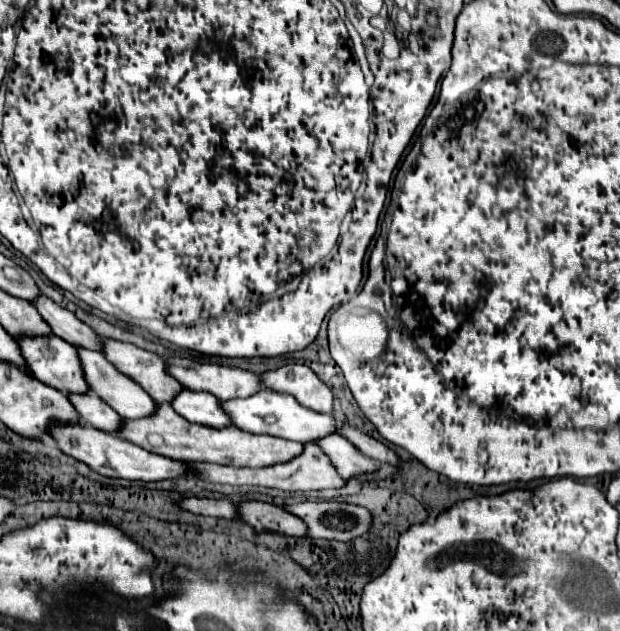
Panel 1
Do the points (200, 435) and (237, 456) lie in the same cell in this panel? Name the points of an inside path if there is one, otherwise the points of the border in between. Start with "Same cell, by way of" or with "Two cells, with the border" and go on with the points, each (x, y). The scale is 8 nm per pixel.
Same cell, by way of (237, 455)

